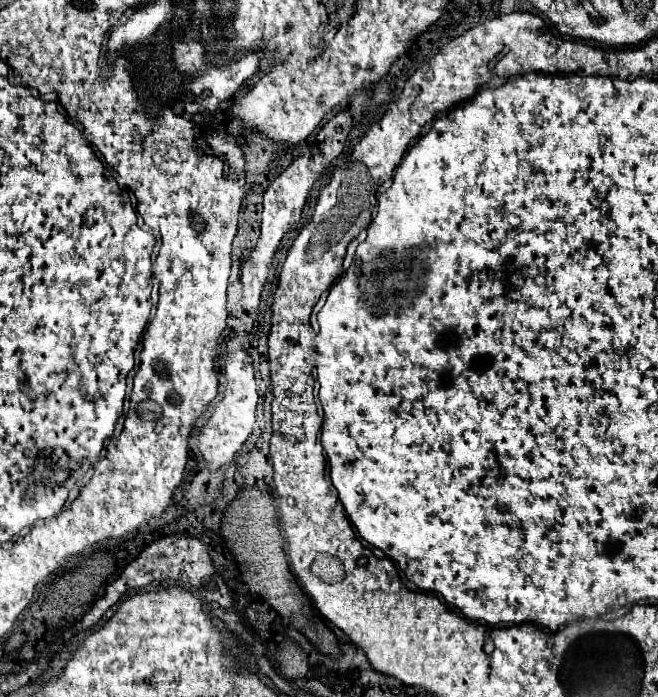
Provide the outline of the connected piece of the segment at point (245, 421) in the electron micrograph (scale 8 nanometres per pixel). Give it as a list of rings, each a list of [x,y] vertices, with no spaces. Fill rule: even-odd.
[[[238,350],[230,358],[226,358],[226,392],[220,404],[214,408],[214,414],[206,420],[202,426],[202,432],[198,436],[198,448],[208,462],[210,470],[218,470],[220,466],[228,464],[234,460],[234,454],[242,448],[246,438],[252,434],[254,422],[256,422],[256,402],[258,402],[258,392],[256,392],[256,382],[254,382],[254,368],[252,368],[252,358],[244,352]]]

